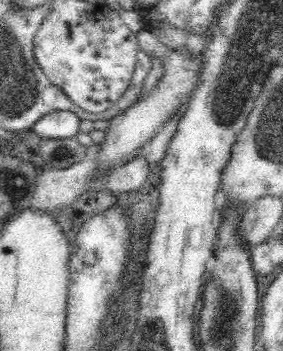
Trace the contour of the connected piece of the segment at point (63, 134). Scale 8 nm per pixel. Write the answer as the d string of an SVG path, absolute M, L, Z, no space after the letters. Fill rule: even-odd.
M53 110L43 114L32 126L33 134L43 138L73 138L79 132L81 119L68 110Z

